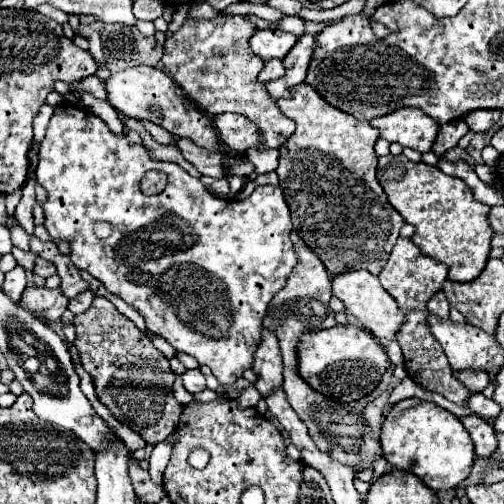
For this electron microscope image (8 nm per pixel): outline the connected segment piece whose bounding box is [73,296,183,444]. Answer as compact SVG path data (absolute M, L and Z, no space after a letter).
M95 296L91 308L73 320L77 338L73 346L79 352L81 366L91 374L95 394L101 400L103 406L109 408L109 412L125 426L129 426L133 432L137 432L147 444L159 444L163 442L179 424L183 406L173 398L173 372L169 370L169 360L151 344L151 340L135 328L131 320L121 316L117 308L101 296Z

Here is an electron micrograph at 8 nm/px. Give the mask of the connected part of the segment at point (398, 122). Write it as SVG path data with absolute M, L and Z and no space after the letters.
M401 108L371 122L387 142L399 142L417 152L429 152L439 126L417 108Z

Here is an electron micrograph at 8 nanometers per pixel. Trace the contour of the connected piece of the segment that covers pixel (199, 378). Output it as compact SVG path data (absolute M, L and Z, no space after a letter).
M187 370L183 374L183 384L187 386L189 394L197 394L197 392L205 390L205 376L199 370Z

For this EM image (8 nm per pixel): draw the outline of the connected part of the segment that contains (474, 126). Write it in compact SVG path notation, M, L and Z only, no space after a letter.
M473 110L463 120L473 132L487 132L501 118L501 110Z

